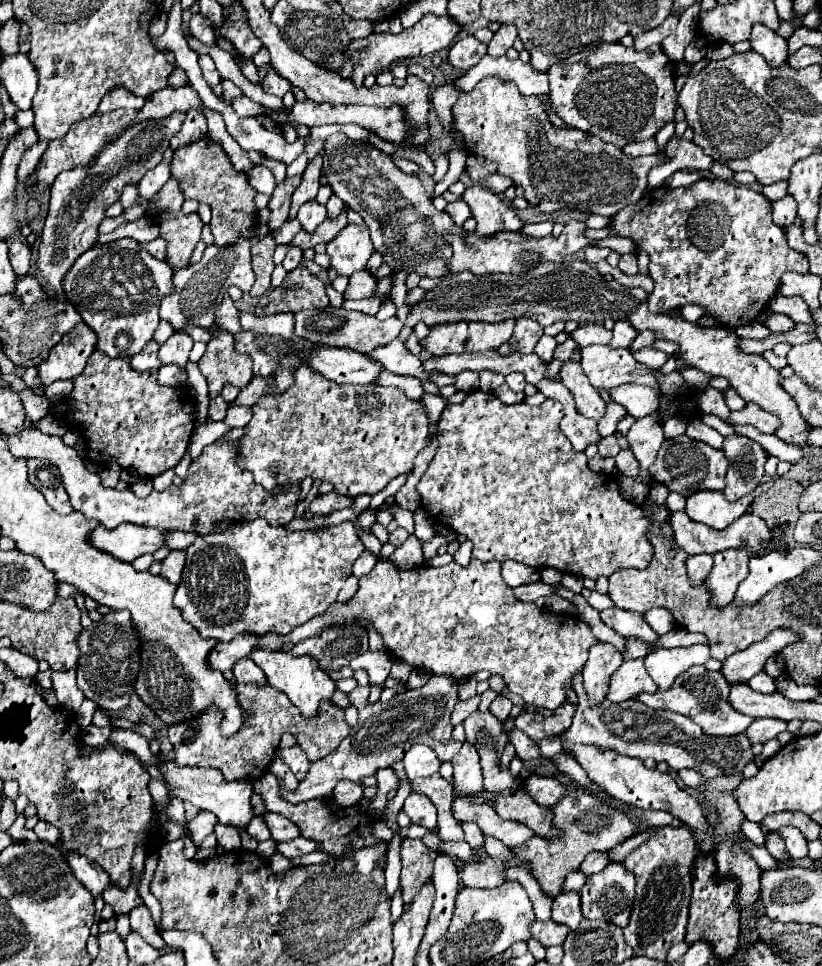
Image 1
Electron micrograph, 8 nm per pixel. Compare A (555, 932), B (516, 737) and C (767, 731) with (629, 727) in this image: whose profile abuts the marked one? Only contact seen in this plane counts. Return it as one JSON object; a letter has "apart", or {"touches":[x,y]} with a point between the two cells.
{"A":"apart","B":{"touches":[537,749]},"C":{"touches":[747,737]}}

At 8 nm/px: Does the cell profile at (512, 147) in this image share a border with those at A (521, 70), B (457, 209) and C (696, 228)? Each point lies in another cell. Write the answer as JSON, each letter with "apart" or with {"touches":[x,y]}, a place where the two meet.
{"A":{"touches":[505,81]},"B":"apart","C":{"touches":[630,204]}}

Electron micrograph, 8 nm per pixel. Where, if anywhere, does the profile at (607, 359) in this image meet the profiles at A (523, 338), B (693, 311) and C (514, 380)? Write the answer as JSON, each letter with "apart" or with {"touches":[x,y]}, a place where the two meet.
{"A":"apart","B":"apart","C":"apart"}

